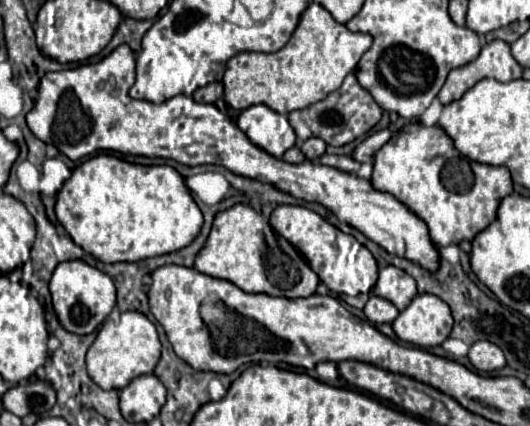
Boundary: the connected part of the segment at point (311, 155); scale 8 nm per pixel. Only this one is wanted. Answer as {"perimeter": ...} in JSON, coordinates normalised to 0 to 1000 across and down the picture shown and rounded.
{"perimeter":[[[589,322],[589,326],[574,331],[566,340],[566,350],[570,350],[570,359],[574,359],[577,373],[600,373],[615,354],[615,336],[608,326],[600,326],[600,322]]]}

